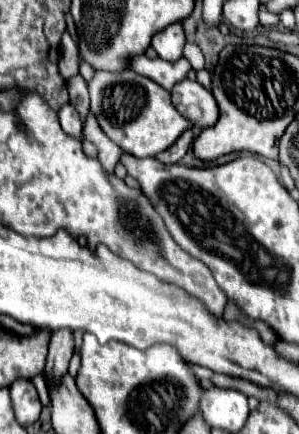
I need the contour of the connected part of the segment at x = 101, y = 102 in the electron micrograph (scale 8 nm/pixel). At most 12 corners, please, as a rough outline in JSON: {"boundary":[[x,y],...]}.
{"boundary":[[137,72],[87,86],[103,132],[137,158],[185,128],[169,92]]}

